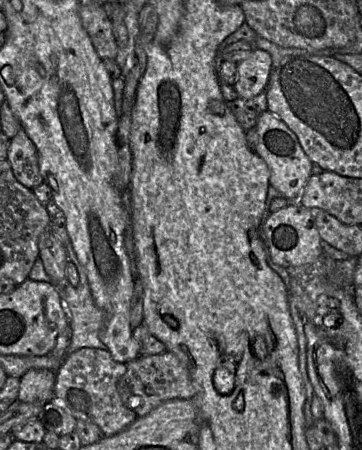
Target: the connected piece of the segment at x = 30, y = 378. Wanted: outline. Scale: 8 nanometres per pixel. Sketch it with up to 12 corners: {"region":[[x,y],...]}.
{"region":[[30,369],[21,378],[17,400],[54,399],[57,373]]}

